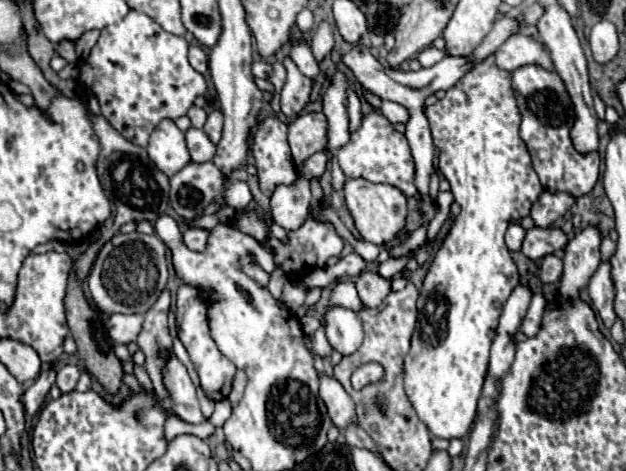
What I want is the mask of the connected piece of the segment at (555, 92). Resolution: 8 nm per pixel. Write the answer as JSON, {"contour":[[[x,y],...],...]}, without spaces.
{"contour":[[[538,64],[522,66],[512,72],[512,88],[518,102],[518,110],[522,114],[520,138],[524,140],[532,166],[548,192],[568,192],[578,198],[590,194],[600,178],[600,154],[594,152],[576,152],[570,130],[576,120],[576,112],[572,108],[572,100],[558,72],[544,70]]]}

